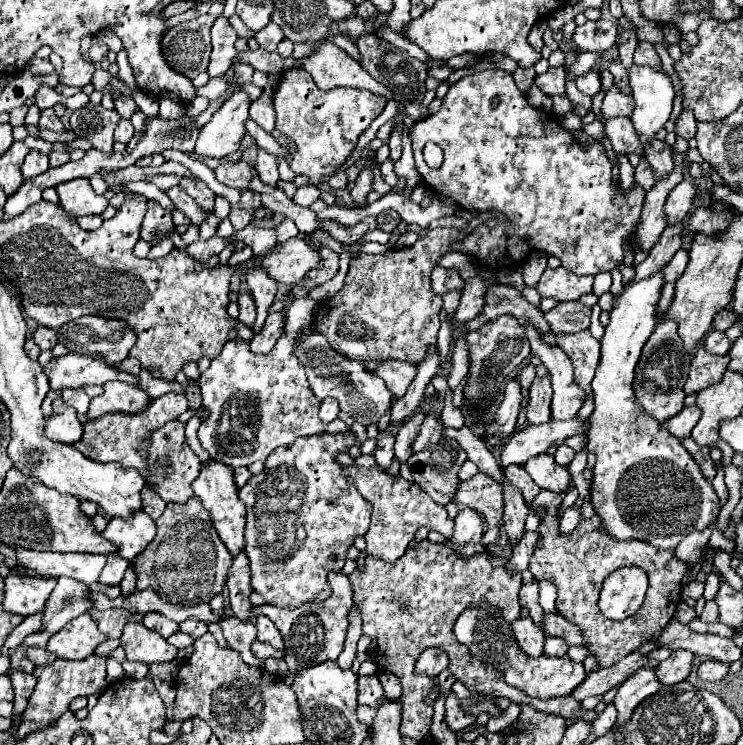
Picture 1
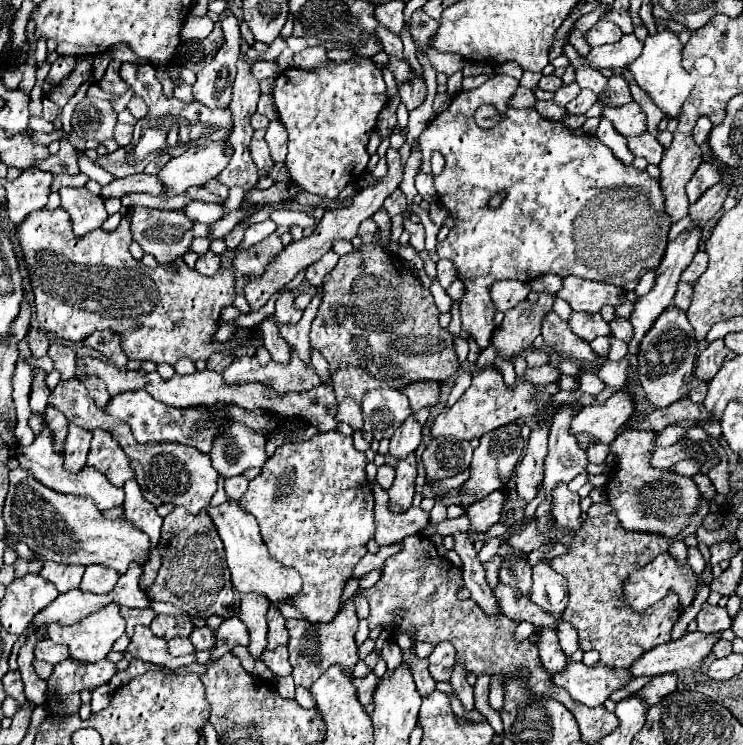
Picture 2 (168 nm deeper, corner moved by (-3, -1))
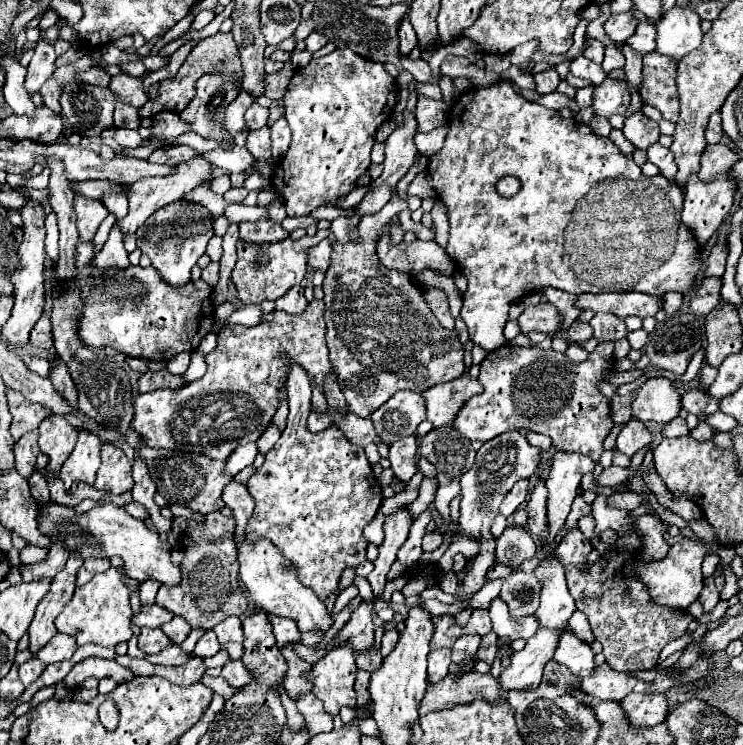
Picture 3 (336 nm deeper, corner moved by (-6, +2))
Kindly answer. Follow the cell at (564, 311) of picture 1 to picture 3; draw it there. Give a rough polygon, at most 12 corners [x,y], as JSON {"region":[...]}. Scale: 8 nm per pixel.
{"region":[[595,314],[589,322],[599,342],[621,340],[627,326],[613,314]]}

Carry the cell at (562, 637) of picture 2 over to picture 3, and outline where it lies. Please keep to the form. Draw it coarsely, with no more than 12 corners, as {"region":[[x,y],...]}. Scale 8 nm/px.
{"region":[[583,612],[569,618],[573,632],[585,642],[593,642],[589,620]]}

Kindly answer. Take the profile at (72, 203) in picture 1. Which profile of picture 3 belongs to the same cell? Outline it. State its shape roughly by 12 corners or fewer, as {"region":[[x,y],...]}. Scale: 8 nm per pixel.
{"region":[[75,196],[81,242],[91,242],[109,212],[99,200]]}

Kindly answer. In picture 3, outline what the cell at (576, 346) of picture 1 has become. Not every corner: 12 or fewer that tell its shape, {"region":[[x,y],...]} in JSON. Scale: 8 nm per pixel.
{"region":[[581,320],[573,322],[567,332],[575,344],[593,336],[593,328]]}

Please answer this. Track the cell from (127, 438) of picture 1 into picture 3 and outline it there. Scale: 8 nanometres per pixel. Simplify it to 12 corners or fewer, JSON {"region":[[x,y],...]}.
{"region":[[103,444],[97,490],[133,488],[131,462],[121,448]]}

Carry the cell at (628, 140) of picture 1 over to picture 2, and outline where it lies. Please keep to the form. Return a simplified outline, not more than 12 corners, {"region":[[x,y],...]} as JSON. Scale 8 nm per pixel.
{"region":[[654,135],[628,137],[634,157],[660,163],[664,147]]}

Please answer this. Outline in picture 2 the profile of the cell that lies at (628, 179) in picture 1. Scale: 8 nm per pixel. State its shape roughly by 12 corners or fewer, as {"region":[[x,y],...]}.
{"region":[[600,119],[596,135],[624,163],[632,165],[634,155],[626,139],[608,119]]}

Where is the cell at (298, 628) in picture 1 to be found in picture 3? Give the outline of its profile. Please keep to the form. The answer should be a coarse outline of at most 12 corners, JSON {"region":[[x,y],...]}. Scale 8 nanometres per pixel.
{"region":[[333,648],[313,670],[313,694],[331,716],[355,706],[355,656]]}

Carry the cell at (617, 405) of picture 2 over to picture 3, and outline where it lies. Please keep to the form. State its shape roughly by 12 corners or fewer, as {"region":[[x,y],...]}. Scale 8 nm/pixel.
{"region":[[665,376],[647,380],[633,418],[667,424],[681,412],[681,392]]}

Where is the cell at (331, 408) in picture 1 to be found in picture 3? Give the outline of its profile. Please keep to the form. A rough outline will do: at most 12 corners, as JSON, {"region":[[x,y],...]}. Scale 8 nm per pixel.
{"region":[[393,194],[333,242],[329,358],[349,410],[465,372],[457,332],[377,260]]}

